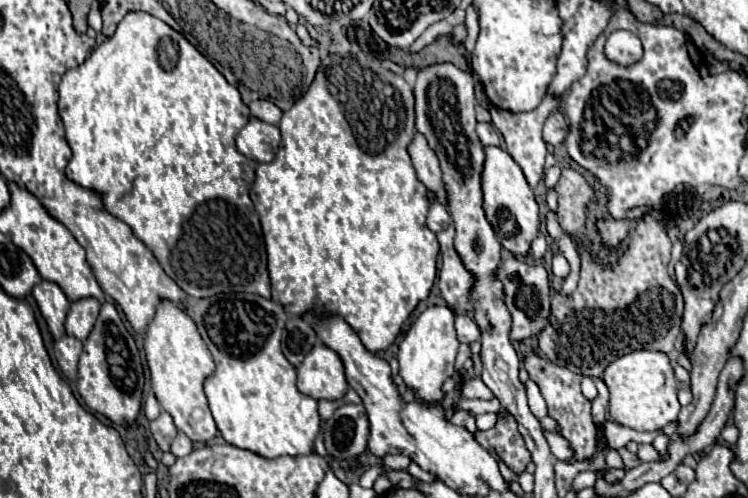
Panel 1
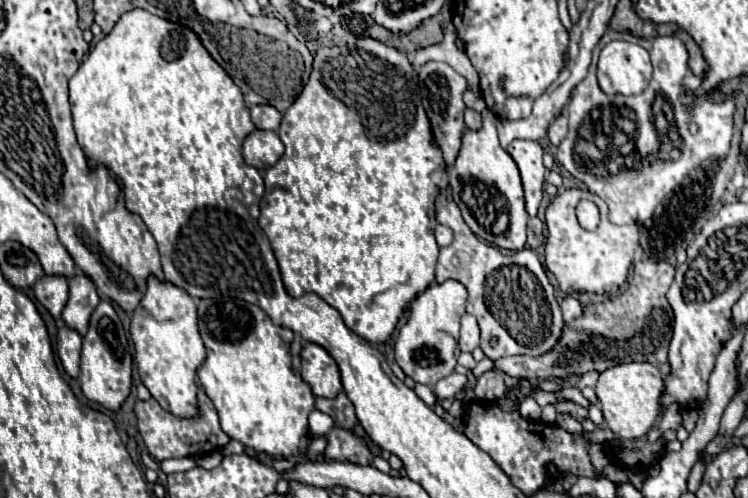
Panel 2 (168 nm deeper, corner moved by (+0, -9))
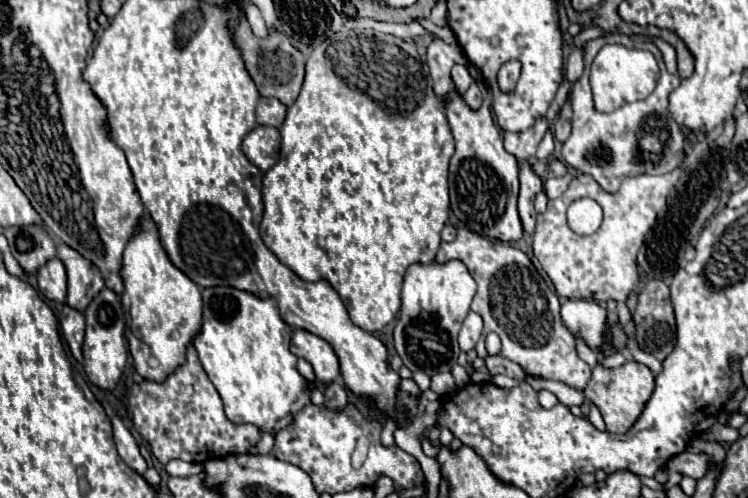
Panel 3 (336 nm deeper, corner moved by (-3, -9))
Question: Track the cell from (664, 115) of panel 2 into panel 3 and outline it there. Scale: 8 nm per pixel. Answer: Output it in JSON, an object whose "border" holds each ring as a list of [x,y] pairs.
{"border":[[[617,34],[617,36],[603,36],[589,40],[585,46],[585,72],[583,76],[573,84],[571,88],[571,108],[573,108],[573,132],[563,144],[561,156],[563,160],[573,166],[581,174],[589,174],[595,178],[595,182],[607,190],[607,192],[617,192],[621,186],[623,178],[629,176],[639,176],[641,174],[651,174],[651,176],[663,176],[673,172],[685,162],[685,146],[687,146],[687,136],[675,122],[671,110],[669,110],[669,94],[679,86],[679,76],[673,76],[667,72],[663,64],[663,56],[659,48],[653,42],[643,42],[633,46],[639,46],[643,50],[649,50],[661,68],[661,76],[657,82],[657,88],[653,94],[649,94],[645,100],[625,104],[609,114],[599,112],[593,104],[593,94],[589,86],[589,68],[597,52],[609,44],[609,42],[625,42],[629,38]]]}

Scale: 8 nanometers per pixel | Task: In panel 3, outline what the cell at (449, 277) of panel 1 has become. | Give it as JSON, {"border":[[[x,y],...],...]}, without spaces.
{"border":[[[457,226],[457,238],[453,242],[441,242],[437,252],[439,264],[449,260],[461,260],[477,282],[477,294],[471,310],[485,322],[483,338],[475,346],[481,358],[489,356],[485,350],[485,334],[497,332],[503,342],[501,356],[521,364],[529,376],[559,380],[575,390],[583,390],[587,386],[591,368],[575,352],[575,338],[561,320],[559,298],[549,290],[543,276],[523,250],[503,242],[483,240],[479,234]]]}

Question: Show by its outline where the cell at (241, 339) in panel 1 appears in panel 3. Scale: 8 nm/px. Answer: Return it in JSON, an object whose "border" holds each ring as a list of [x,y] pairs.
{"border":[[[207,288],[201,290],[203,294],[203,326],[199,336],[195,336],[193,346],[199,354],[199,360],[217,388],[219,396],[225,404],[225,416],[233,424],[253,424],[259,428],[261,434],[271,432],[277,434],[279,430],[287,428],[299,410],[311,404],[311,388],[309,382],[297,372],[297,356],[291,354],[289,342],[293,336],[293,328],[287,326],[277,312],[275,302],[267,302],[247,294],[243,290],[231,288]]]}

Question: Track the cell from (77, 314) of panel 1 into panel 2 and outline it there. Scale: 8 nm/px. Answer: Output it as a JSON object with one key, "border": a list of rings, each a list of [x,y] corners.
{"border":[[[82,272],[68,278],[68,288],[70,288],[70,294],[68,294],[68,302],[62,310],[62,318],[80,336],[84,336],[88,330],[88,318],[90,318],[92,310],[98,306],[100,296],[96,292],[96,284],[92,282],[92,278],[88,278]]]}

